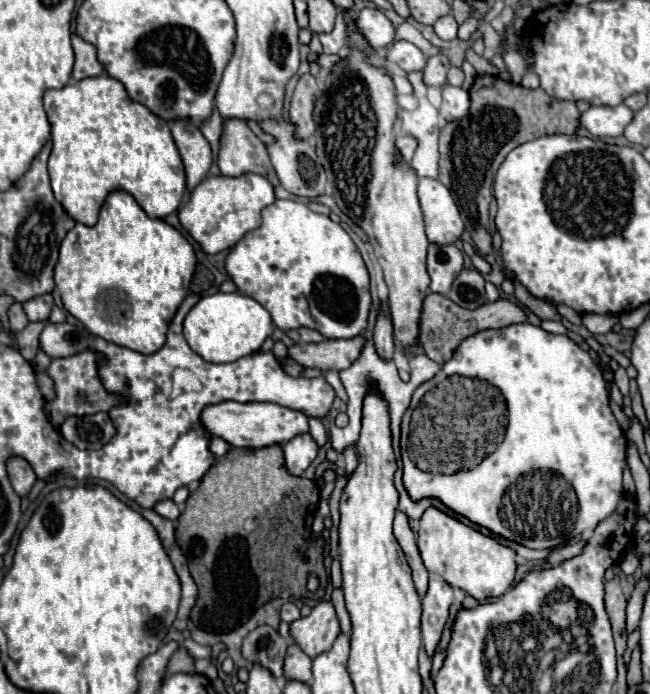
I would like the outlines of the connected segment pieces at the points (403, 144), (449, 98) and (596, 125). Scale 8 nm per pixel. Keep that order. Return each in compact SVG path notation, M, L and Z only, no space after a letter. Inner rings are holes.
M397 134L395 138L395 148L397 148L397 154L401 154L401 160L403 162L409 162L411 156L413 156L413 150L415 150L417 142L405 134Z
M445 86L443 90L443 104L439 108L439 114L445 120L459 120L459 116L467 116L467 108L471 106L471 100L467 96L467 90Z
M619 104L615 108L609 106L591 106L587 112L581 114L581 126L587 128L593 136L623 136L623 128L633 120L633 112L625 106Z

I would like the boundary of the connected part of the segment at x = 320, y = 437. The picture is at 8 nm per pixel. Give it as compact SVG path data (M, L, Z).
M309 416L309 426L311 426L311 434L313 434L313 439L317 442L318 446L326 444L328 436L324 425L317 418Z

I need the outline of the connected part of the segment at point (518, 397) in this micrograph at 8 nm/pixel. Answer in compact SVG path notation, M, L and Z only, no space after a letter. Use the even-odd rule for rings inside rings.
M529 322L499 330L489 328L487 332L477 332L475 336L463 340L463 344L459 344L455 350L455 356L445 362L441 372L445 376L459 374L479 378L497 386L507 400L509 424L505 440L493 454L483 458L479 466L459 470L455 474L423 472L409 458L411 418L424 394L434 388L435 381L432 379L421 384L415 390L401 422L402 480L413 500L421 500L425 496L439 498L447 508L469 518L473 524L485 526L487 530L527 548L549 550L557 544L565 544L573 536L593 530L603 518L615 512L623 496L621 474L625 468L627 438L609 408L609 396L601 370L595 366L591 356L581 350L569 336L551 334Z

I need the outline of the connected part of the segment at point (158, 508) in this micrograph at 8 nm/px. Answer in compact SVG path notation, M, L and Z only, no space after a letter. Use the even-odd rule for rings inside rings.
M161 500L159 504L155 504L155 512L169 518L169 520L177 520L179 518L179 508L173 500Z

